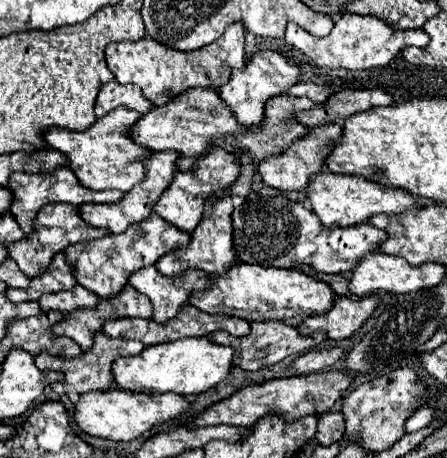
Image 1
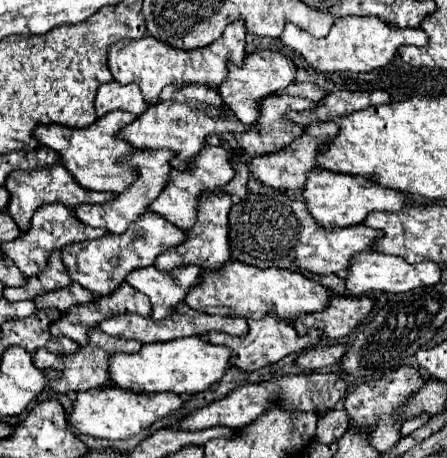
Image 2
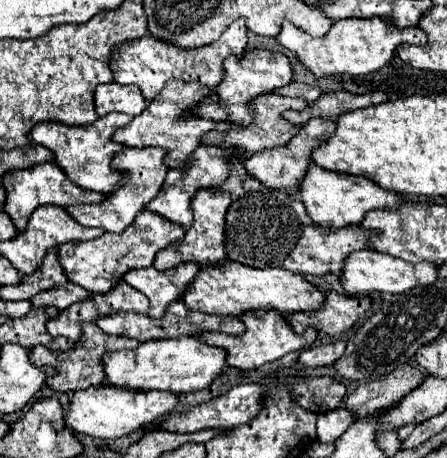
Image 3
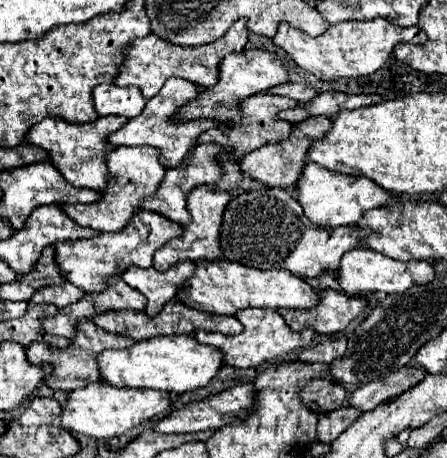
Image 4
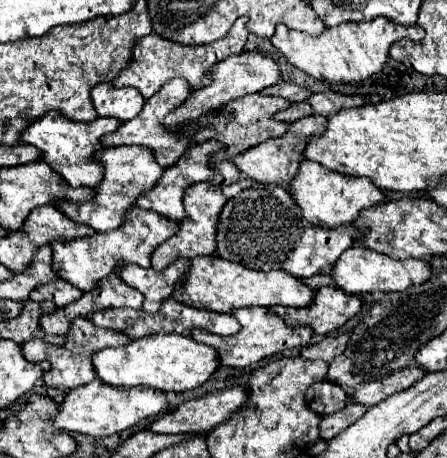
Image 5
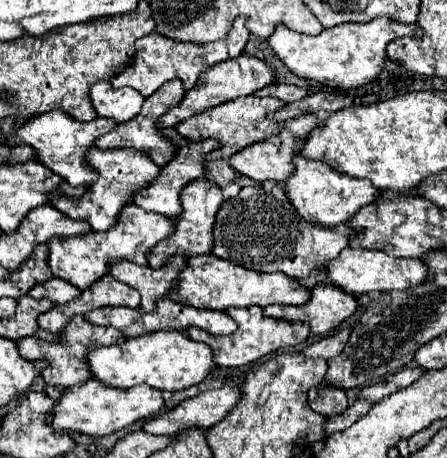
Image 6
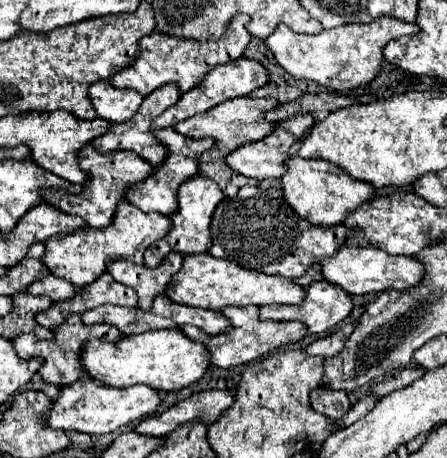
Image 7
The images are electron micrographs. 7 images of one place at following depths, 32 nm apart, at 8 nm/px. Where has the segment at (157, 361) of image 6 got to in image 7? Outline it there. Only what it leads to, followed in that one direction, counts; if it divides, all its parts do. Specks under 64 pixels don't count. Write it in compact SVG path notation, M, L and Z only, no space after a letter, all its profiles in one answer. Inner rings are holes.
M150 330L136 336L126 336L116 344L90 340L82 352L86 372L98 378L102 384L114 388L128 388L134 384L146 384L156 390L176 392L198 382L210 368L210 350L184 336L180 330Z

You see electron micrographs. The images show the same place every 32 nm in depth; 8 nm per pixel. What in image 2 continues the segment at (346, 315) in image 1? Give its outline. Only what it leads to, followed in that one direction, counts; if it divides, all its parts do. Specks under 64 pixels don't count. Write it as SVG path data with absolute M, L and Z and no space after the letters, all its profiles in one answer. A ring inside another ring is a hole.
M334 294L324 312L318 312L318 314L312 314L312 316L306 316L294 322L294 328L300 330L302 326L302 332L310 328L318 328L326 332L330 338L340 340L348 336L362 320L368 318L374 304L376 304L374 296L362 296L362 298L354 296L352 298L352 296Z

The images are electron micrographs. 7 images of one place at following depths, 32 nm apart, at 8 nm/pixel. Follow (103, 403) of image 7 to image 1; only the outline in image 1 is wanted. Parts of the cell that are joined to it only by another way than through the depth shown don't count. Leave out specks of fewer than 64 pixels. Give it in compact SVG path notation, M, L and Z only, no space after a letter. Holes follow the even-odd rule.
M110 388L104 392L88 392L80 396L76 404L74 420L78 428L86 434L108 438L116 442L130 442L140 438L144 432L160 426L164 422L176 420L190 410L190 402L180 394L164 394L164 396L140 396L138 392L128 392L122 388Z

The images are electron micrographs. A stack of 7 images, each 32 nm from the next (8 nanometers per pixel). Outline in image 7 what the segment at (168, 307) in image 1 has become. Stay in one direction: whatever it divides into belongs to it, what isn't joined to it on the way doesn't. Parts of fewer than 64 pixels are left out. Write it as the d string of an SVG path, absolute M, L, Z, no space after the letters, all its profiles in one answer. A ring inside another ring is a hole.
M116 260L112 264L108 264L108 272L122 284L134 288L140 296L138 306L142 310L150 310L152 302L156 296L164 294L172 272L168 270L168 260L164 264L160 264L160 268L148 268L148 266L140 266L140 264L132 264L128 260Z

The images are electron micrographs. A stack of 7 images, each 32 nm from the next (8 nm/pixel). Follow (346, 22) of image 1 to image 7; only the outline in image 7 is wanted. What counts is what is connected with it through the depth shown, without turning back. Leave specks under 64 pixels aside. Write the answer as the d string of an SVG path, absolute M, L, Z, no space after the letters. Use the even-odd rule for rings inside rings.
M388 16L376 18L370 24L336 26L332 30L322 30L316 36L298 34L298 32L292 32L286 24L278 24L274 34L266 38L266 44L272 50L278 64L286 68L294 78L314 80L332 90L346 92L346 90L364 86L378 76L384 60L384 46L390 40L406 34L416 34L416 32L418 32L416 24L396 22L394 18L388 18Z

